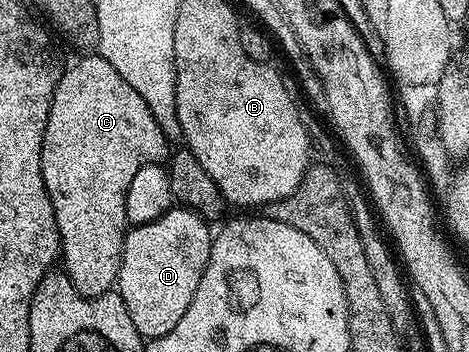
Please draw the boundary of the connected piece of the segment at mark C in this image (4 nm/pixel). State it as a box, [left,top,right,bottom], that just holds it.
[41,54,169,297]

